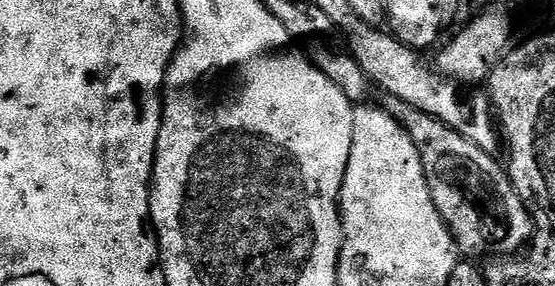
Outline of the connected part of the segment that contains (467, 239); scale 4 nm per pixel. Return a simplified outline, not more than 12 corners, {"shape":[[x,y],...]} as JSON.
{"shape":[[401,99],[459,254],[511,257],[532,214],[507,170]]}

